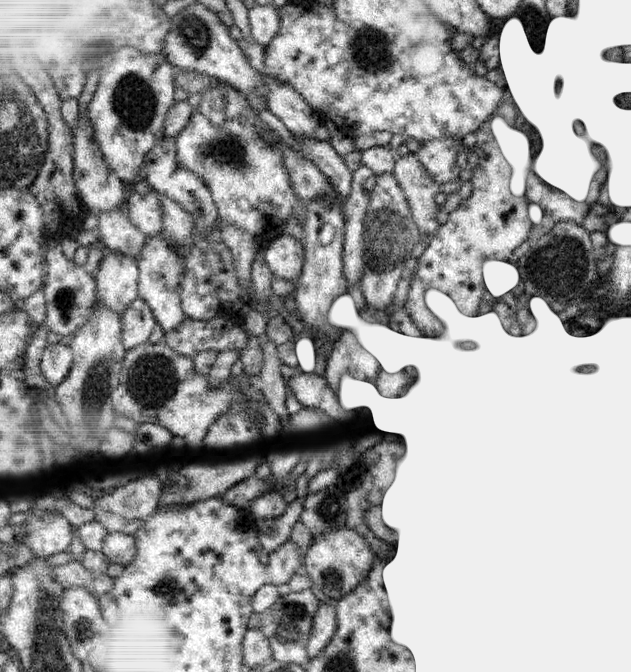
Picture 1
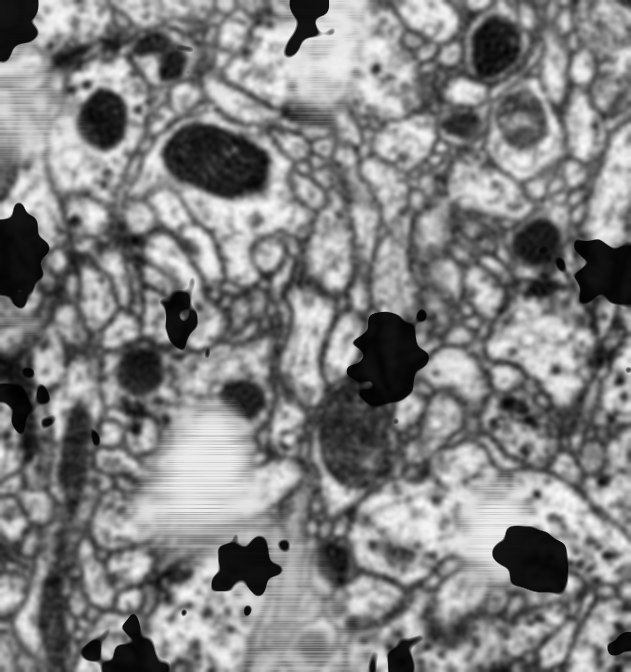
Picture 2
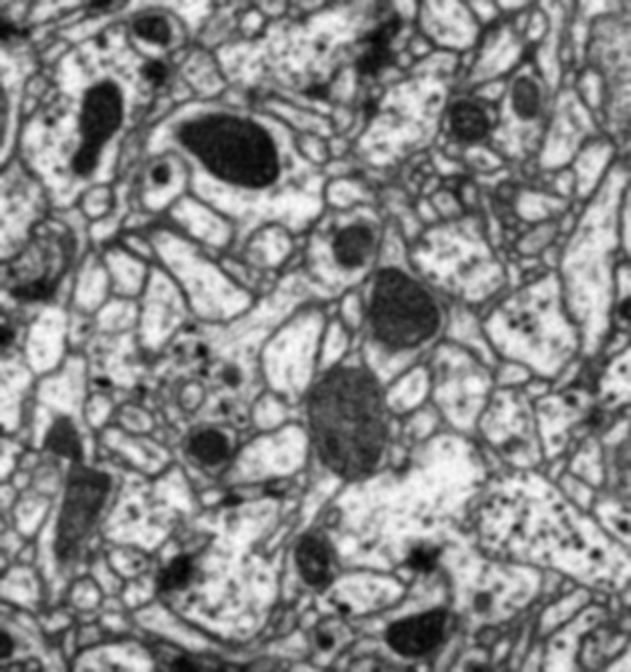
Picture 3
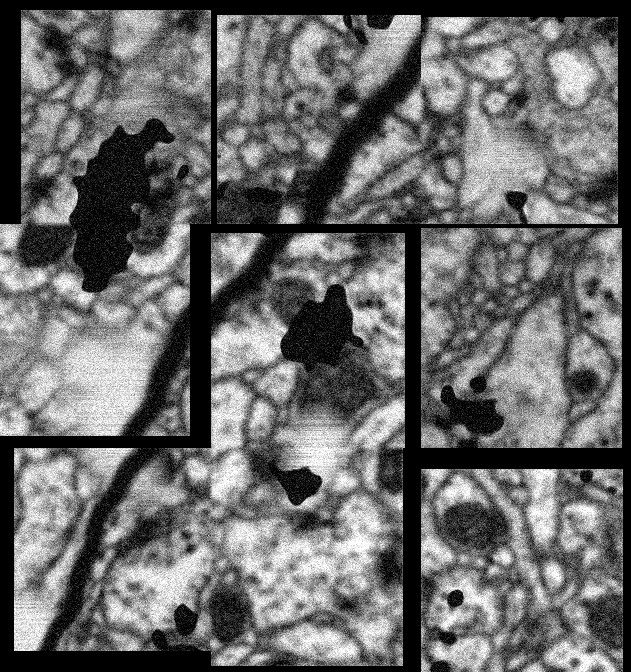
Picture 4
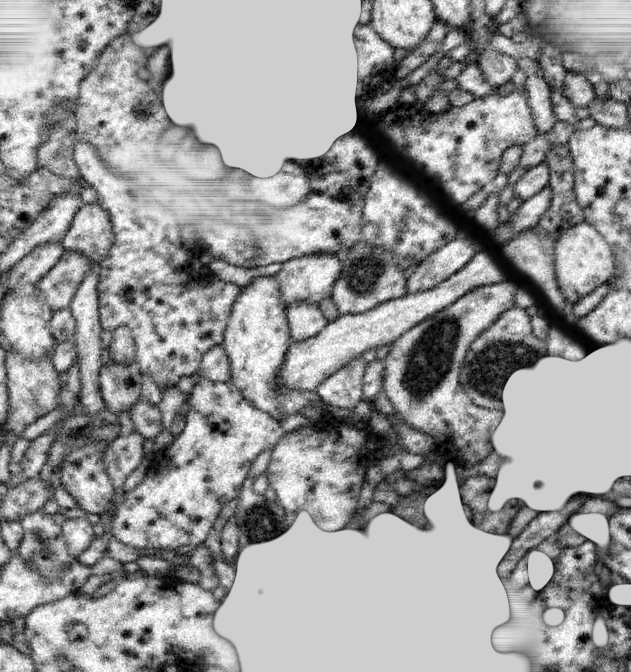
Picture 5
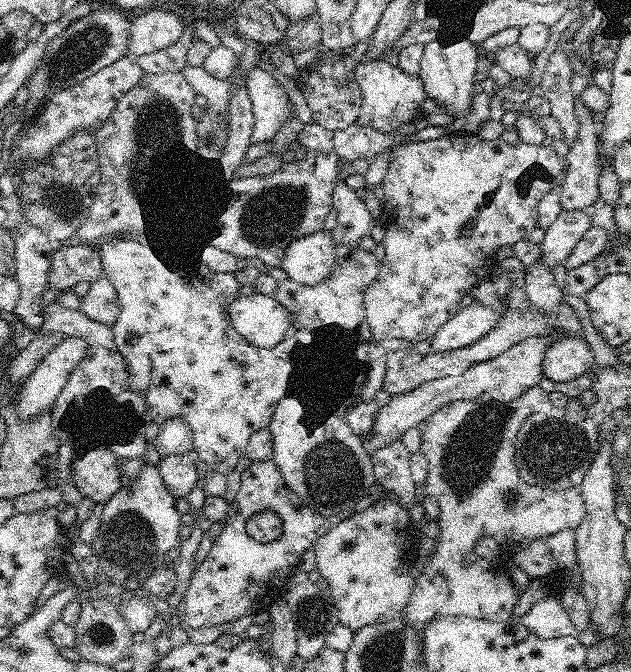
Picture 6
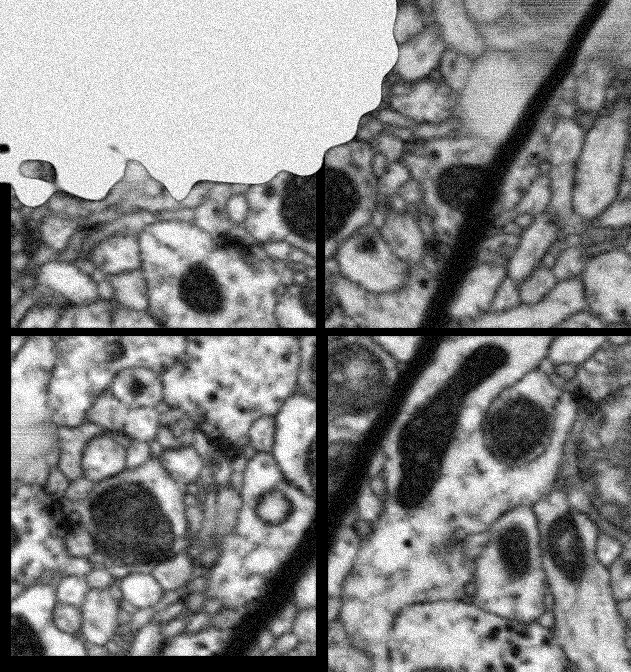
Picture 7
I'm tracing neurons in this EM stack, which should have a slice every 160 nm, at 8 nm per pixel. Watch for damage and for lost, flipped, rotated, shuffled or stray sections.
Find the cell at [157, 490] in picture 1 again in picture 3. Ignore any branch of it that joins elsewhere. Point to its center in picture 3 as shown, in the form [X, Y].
[129, 563]

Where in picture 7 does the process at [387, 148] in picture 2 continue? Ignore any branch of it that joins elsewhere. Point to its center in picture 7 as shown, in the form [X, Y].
[430, 102]

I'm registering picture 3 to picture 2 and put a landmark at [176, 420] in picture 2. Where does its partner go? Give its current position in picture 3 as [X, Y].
[168, 395]

